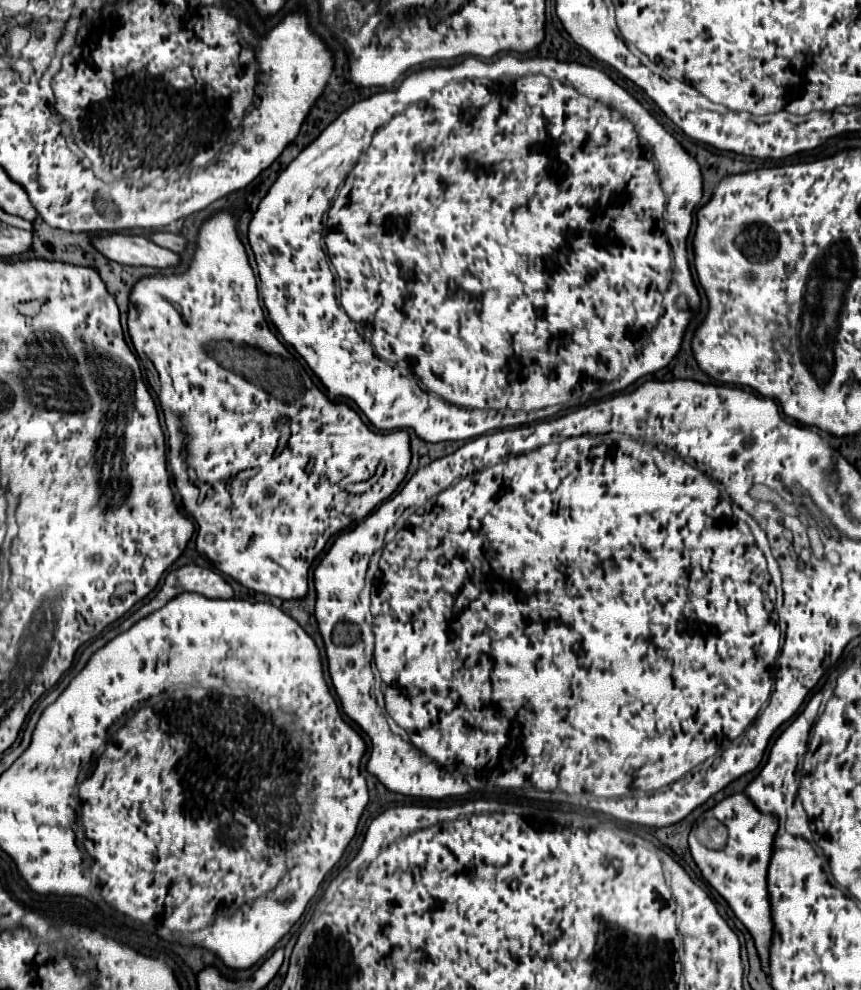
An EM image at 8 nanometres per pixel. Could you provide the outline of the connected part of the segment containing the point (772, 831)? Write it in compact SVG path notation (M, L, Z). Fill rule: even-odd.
M735 794L735 796L725 798L715 808L711 808L707 812L707 816L721 820L729 828L729 842L723 850L709 850L703 844L699 844L699 840L691 832L689 834L689 848L691 848L693 860L699 866L703 878L727 900L727 904L731 906L735 916L749 930L749 934L755 940L757 954L761 958L761 968L763 968L765 974L769 974L769 948L771 948L771 940L773 940L773 918L771 918L771 902L769 902L769 890L767 890L767 868L769 868L769 860L771 860L771 854L773 854L773 840L775 840L775 834L777 834L777 828L779 828L779 820L773 814L759 812L755 808L755 804L747 798L747 794Z

